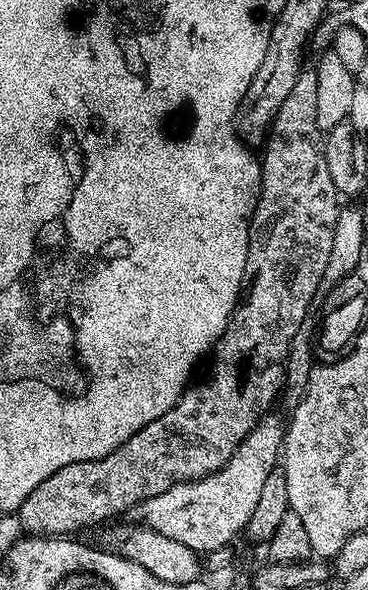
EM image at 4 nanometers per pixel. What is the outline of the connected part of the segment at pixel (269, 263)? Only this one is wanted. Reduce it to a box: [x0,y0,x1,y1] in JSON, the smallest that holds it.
[18,70,342,536]

